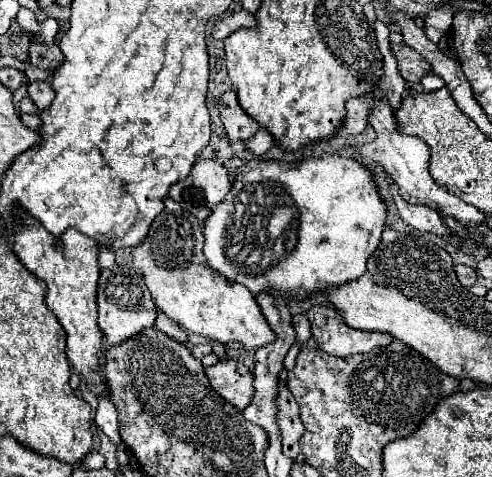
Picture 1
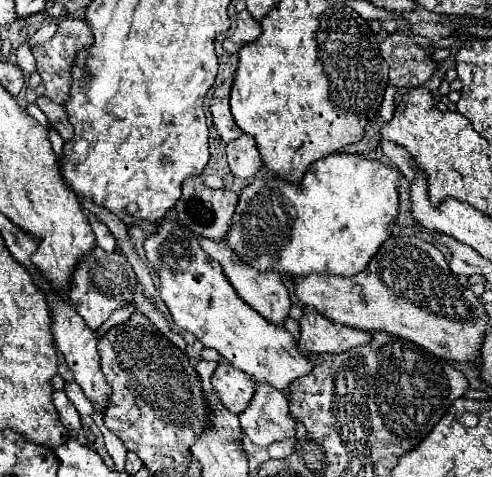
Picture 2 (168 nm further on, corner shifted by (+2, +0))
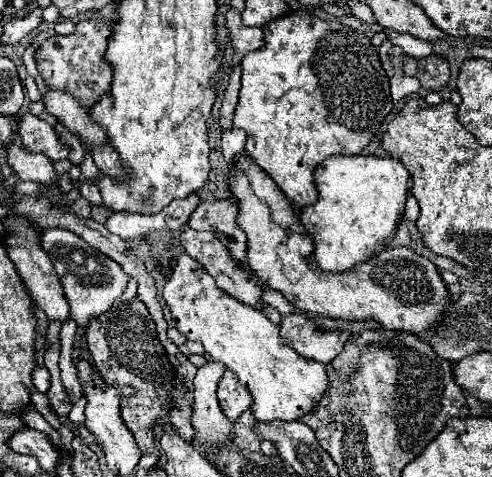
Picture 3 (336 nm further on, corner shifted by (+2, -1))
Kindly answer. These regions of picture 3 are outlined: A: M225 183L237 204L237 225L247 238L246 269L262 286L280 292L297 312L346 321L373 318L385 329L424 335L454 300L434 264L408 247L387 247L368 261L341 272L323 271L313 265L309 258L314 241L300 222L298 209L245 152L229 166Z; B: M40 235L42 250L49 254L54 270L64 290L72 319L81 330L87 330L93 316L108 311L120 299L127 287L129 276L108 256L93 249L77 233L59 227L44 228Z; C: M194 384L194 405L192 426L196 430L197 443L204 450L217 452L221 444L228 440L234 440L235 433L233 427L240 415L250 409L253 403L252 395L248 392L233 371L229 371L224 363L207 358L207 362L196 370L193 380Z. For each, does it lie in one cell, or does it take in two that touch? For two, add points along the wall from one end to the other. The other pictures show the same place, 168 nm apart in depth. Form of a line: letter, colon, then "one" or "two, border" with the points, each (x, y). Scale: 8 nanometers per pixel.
A: one
B: one
C: two, border (226, 367), (217, 382), (215, 394), (219, 408), (231, 422)

